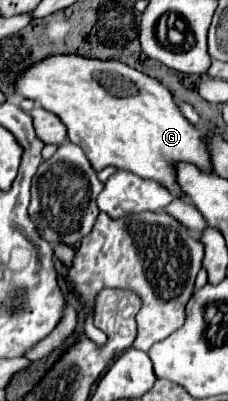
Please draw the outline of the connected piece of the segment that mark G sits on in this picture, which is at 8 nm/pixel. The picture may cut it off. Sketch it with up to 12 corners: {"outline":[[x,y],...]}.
{"outline":[[48,57],[16,93],[58,115],[96,171],[178,197],[204,133],[120,61]]}

